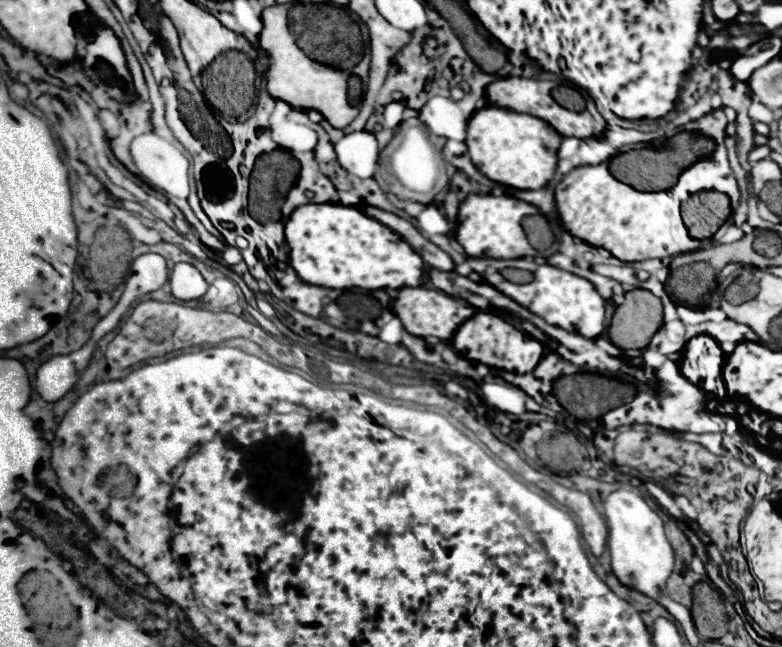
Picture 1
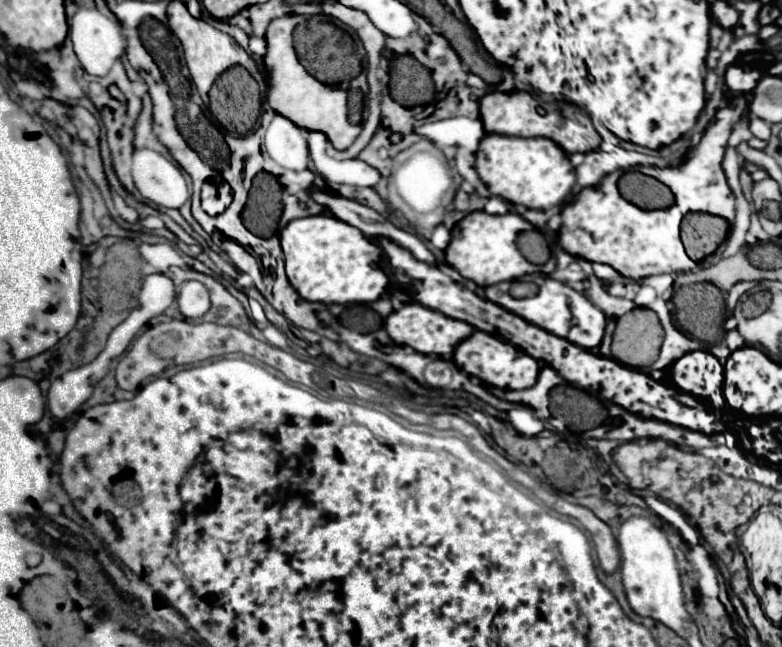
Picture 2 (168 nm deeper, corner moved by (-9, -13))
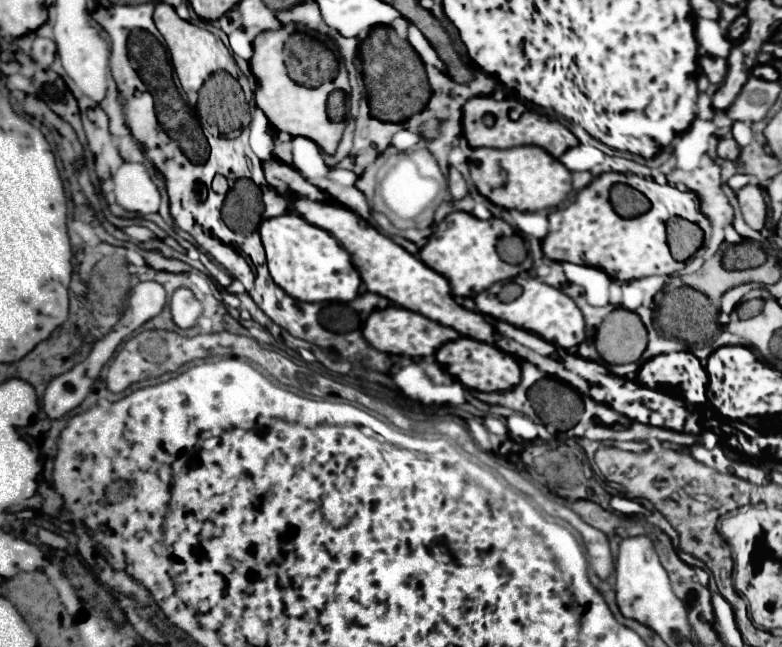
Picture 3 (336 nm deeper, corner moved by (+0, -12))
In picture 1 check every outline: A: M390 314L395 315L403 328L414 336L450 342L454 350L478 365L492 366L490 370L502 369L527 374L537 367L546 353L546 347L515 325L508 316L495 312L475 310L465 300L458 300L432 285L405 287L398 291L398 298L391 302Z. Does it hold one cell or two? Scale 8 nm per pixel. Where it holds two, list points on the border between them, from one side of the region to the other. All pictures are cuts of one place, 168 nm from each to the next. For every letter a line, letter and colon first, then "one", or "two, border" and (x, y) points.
A: two, border (476, 311), (457, 328), (450, 341)

